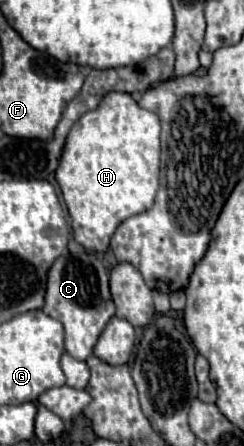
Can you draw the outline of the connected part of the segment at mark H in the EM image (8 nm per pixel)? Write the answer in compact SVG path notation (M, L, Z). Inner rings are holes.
M125 92L105 94L105 98L99 102L95 110L85 112L73 124L71 132L67 134L67 142L65 142L55 178L61 186L63 200L71 216L73 238L87 250L105 252L109 248L109 240L115 228L125 218L145 212L153 206L153 200L159 188L159 154L161 154L159 132L161 132L159 118L153 112L139 108L133 96Z

